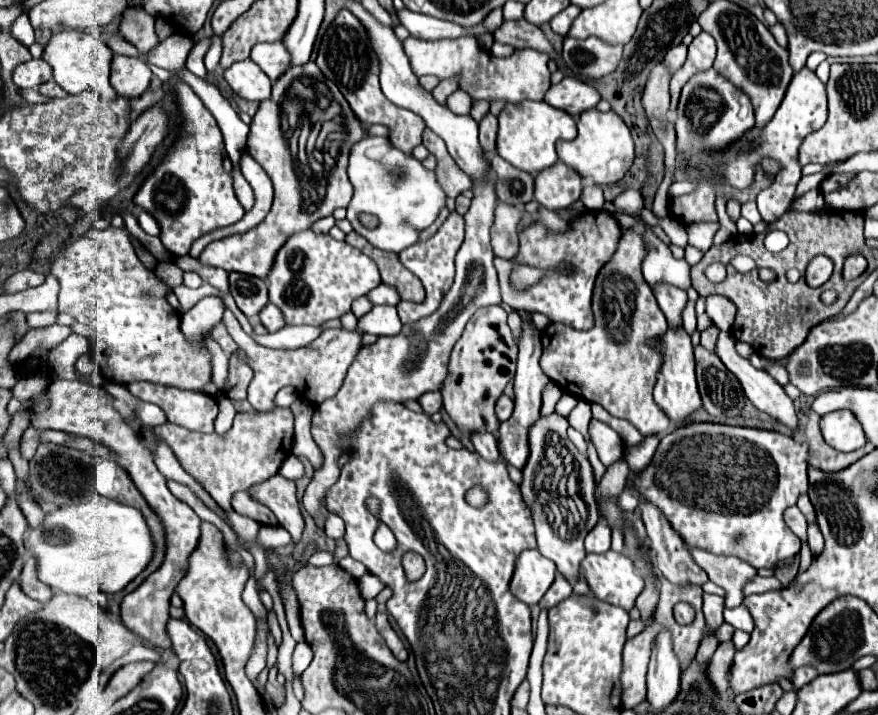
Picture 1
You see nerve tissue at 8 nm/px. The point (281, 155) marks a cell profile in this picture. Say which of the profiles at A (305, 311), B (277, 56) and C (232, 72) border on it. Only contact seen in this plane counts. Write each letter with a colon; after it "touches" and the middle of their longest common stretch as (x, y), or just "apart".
A: touches (280, 248)
B: touches (281, 75)
C: touches (270, 94)

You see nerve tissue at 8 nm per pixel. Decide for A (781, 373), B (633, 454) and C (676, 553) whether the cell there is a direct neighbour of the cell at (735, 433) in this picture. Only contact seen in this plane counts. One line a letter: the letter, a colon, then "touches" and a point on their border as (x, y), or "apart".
A: apart
B: touches (650, 460)
C: touches (666, 521)

